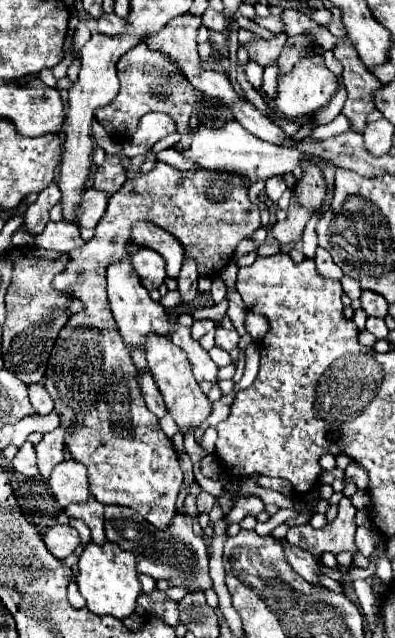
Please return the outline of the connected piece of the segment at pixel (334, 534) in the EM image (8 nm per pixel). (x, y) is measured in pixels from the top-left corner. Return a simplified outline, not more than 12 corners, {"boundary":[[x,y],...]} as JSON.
{"boundary":[[348,498],[324,528],[292,526],[288,544],[320,558],[324,552],[356,554],[356,508]]}

